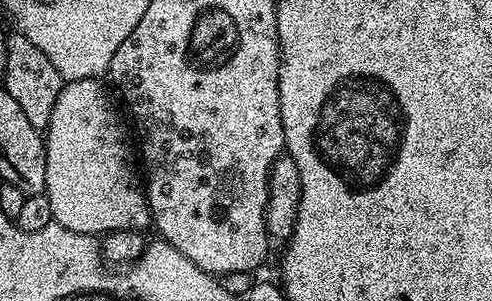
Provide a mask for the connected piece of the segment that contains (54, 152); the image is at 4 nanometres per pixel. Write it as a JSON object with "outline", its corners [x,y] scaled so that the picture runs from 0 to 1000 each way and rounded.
{"outline":[[[146,262],[130,272],[124,309],[116,322],[116,349],[108,349],[108,375],[100,389],[91,425],[91,472],[96,482],[96,545],[91,548],[91,601],[96,605],[96,631],[91,638],[100,668],[100,694],[104,698],[104,724],[114,741],[122,741],[130,761],[148,761],[148,774],[173,774],[175,781],[191,781],[195,787],[215,784],[224,771],[236,767],[274,767],[289,771],[291,754],[305,757],[307,688],[299,678],[299,638],[293,611],[274,585],[274,528],[278,542],[278,515],[266,505],[266,462],[258,452],[258,422],[250,412],[250,395],[242,385],[242,369],[234,359],[234,342],[226,332],[226,316],[207,289],[201,262]]]}

